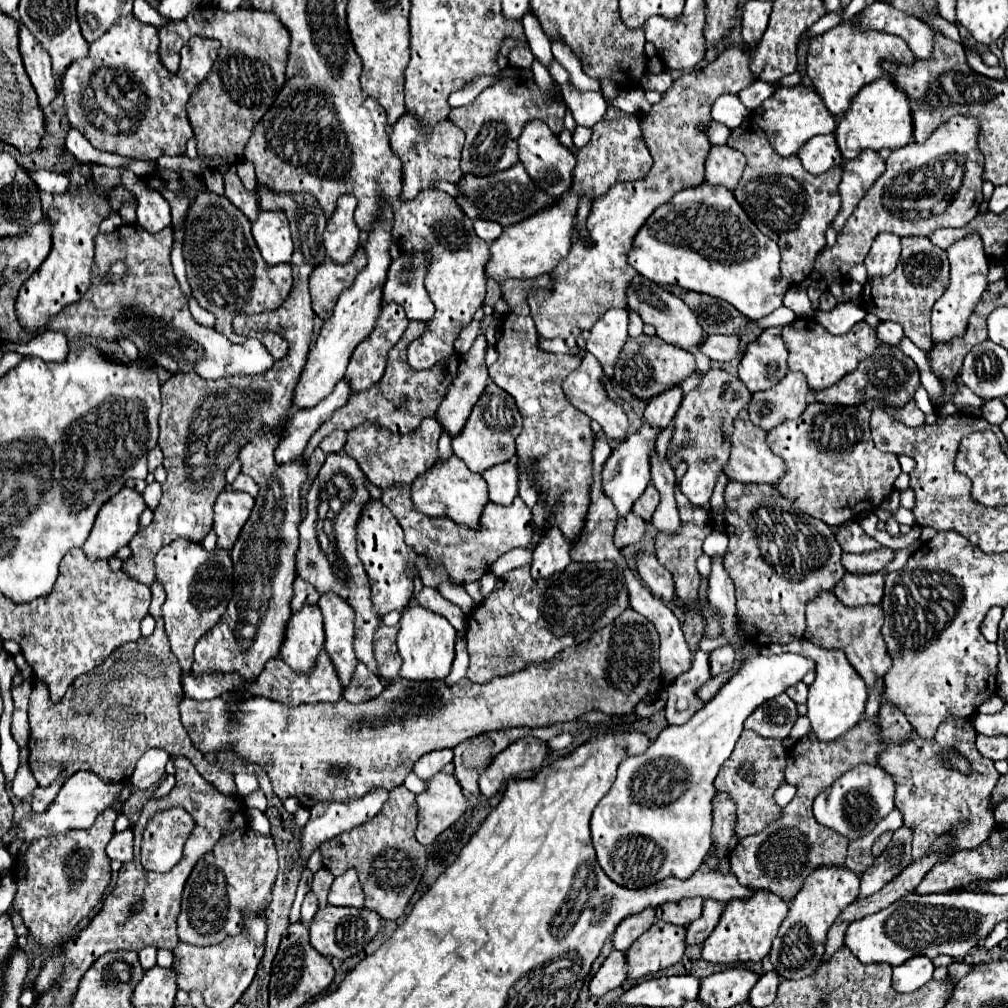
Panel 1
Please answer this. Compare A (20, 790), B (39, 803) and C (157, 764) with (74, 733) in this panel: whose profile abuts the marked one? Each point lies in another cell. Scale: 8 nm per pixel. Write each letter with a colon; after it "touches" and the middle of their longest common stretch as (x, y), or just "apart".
A: touches (33, 775)
B: touches (55, 779)
C: touches (144, 753)

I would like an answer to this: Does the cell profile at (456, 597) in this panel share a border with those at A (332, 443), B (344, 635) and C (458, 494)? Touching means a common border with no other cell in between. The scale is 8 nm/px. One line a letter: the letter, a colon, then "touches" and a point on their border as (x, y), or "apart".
A: apart
B: apart
C: apart

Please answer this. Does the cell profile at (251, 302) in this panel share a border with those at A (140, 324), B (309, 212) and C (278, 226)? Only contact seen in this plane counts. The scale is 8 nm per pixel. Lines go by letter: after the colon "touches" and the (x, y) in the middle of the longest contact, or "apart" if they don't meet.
A: touches (245, 341)
B: touches (292, 278)
C: touches (260, 252)

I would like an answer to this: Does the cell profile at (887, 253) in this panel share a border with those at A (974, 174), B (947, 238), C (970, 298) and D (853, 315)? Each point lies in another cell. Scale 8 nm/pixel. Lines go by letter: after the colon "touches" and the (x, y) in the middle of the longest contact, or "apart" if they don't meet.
A: touches (874, 240)
B: apart
C: apart
D: apart

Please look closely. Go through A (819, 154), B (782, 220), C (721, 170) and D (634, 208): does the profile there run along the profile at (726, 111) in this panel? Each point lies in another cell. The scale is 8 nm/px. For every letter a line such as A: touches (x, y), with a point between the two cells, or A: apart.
A: apart
B: touches (741, 123)
C: apart
D: touches (716, 100)

